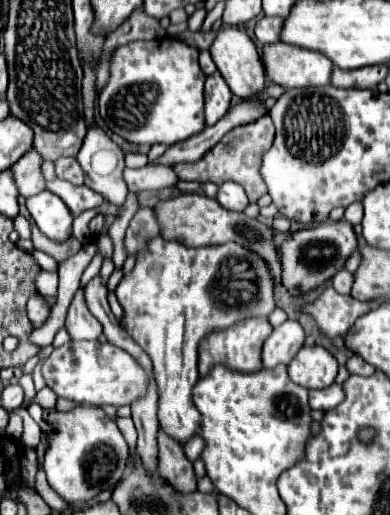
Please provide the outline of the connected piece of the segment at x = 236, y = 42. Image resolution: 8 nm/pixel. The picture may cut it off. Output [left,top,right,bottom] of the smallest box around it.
[209,26,265,98]

